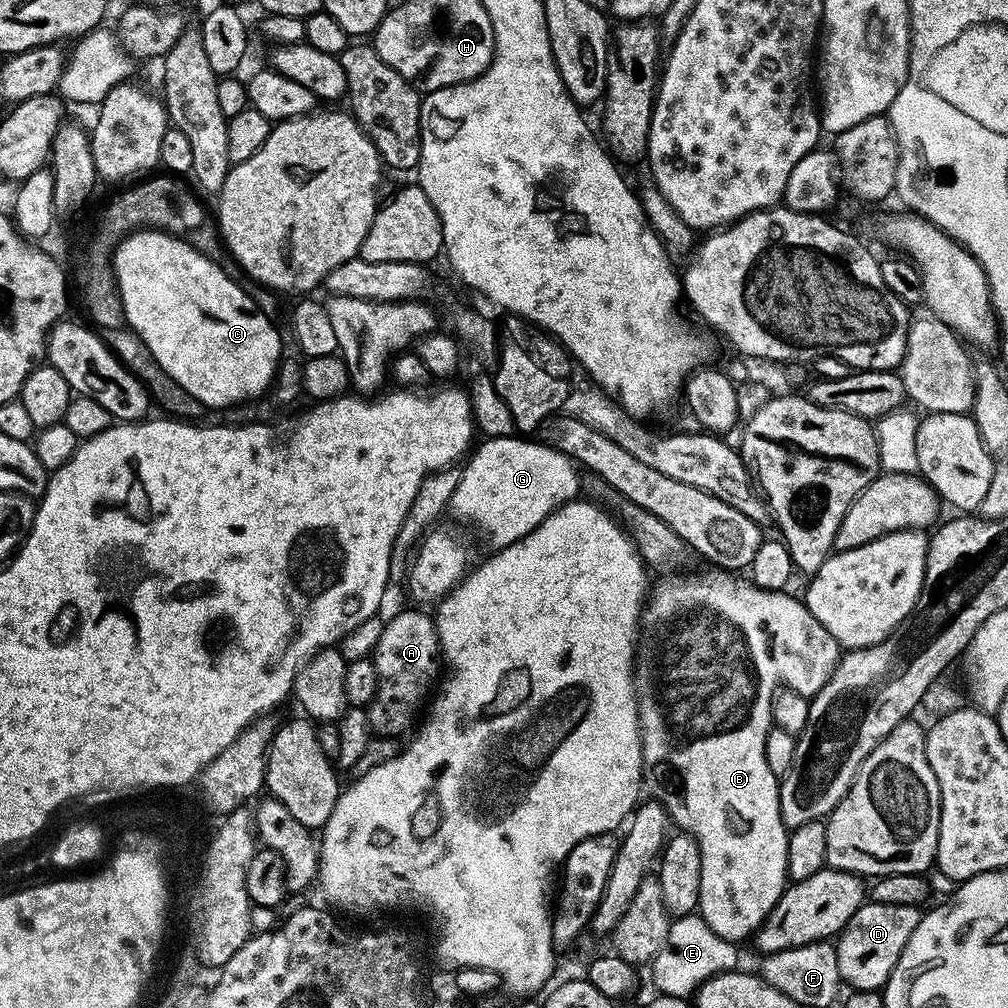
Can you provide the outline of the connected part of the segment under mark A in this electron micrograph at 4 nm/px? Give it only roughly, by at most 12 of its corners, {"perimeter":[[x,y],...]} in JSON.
{"perimeter":[[404,612],[385,626],[374,663],[371,727],[415,725],[442,680],[437,621]]}

